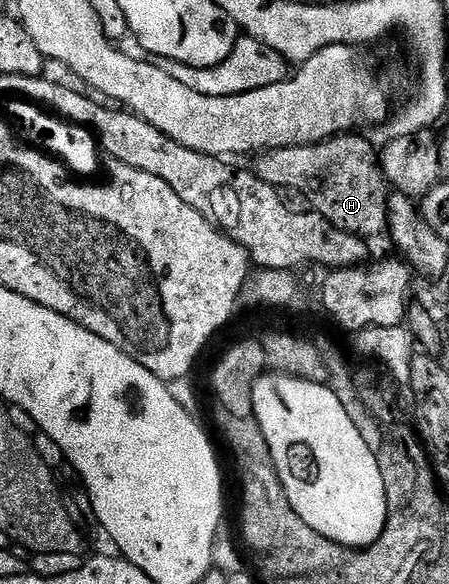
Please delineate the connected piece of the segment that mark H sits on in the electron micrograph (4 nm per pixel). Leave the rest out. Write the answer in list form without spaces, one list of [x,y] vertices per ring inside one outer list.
[[[344,133],[334,139],[324,139],[321,143],[306,143],[303,147],[282,147],[256,154],[253,159],[255,176],[274,188],[297,189],[302,196],[308,198],[308,205],[314,214],[320,215],[345,233],[371,241],[374,235],[382,236],[387,230],[389,184],[383,176],[376,144],[372,143],[370,138],[363,136],[362,139],[359,135],[362,134]]]

